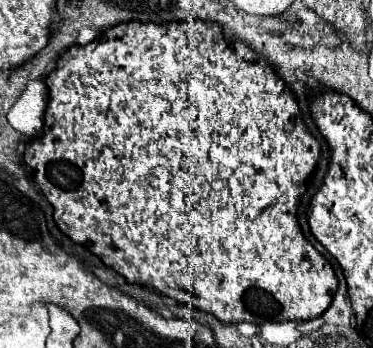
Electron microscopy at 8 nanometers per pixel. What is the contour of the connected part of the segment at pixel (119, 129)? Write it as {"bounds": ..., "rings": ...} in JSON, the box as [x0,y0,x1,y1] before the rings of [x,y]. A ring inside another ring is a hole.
{"bounds":[24,21,338,325],"rings":[[[172,21],[172,23],[164,23],[164,25],[156,25],[156,23],[120,23],[120,25],[114,25],[110,29],[104,29],[92,43],[88,45],[74,45],[70,47],[56,63],[56,69],[46,77],[46,85],[50,89],[50,101],[48,101],[48,107],[46,107],[46,123],[44,123],[44,135],[26,143],[26,155],[24,155],[24,161],[28,167],[32,167],[36,171],[34,175],[34,181],[40,185],[40,189],[44,191],[46,199],[52,203],[54,207],[54,217],[56,217],[56,225],[60,227],[62,233],[66,233],[72,241],[80,243],[80,245],[86,245],[92,253],[96,253],[108,267],[112,267],[114,271],[118,271],[120,275],[126,277],[128,283],[142,283],[142,285],[148,285],[172,299],[178,299],[182,303],[188,303],[192,307],[198,307],[200,311],[206,311],[206,313],[212,313],[214,317],[218,317],[220,321],[224,323],[242,323],[242,321],[250,321],[250,323],[256,323],[256,325],[264,325],[268,321],[308,321],[308,319],[314,319],[314,317],[320,317],[328,305],[332,303],[332,297],[338,289],[338,279],[336,279],[336,273],[332,269],[332,265],[312,247],[310,241],[306,241],[306,237],[302,235],[302,229],[300,229],[300,223],[298,223],[298,217],[296,217],[296,211],[298,211],[298,203],[300,203],[300,197],[302,193],[306,191],[306,179],[312,175],[318,159],[320,159],[320,143],[318,139],[306,129],[304,121],[302,121],[302,115],[300,115],[300,107],[298,107],[298,101],[294,97],[294,93],[286,87],[284,81],[280,81],[280,77],[276,75],[274,67],[264,59],[260,57],[256,51],[252,51],[248,45],[240,43],[238,39],[226,39],[224,33],[222,33],[222,27],[216,25],[216,23],[206,23],[206,21]]]}

